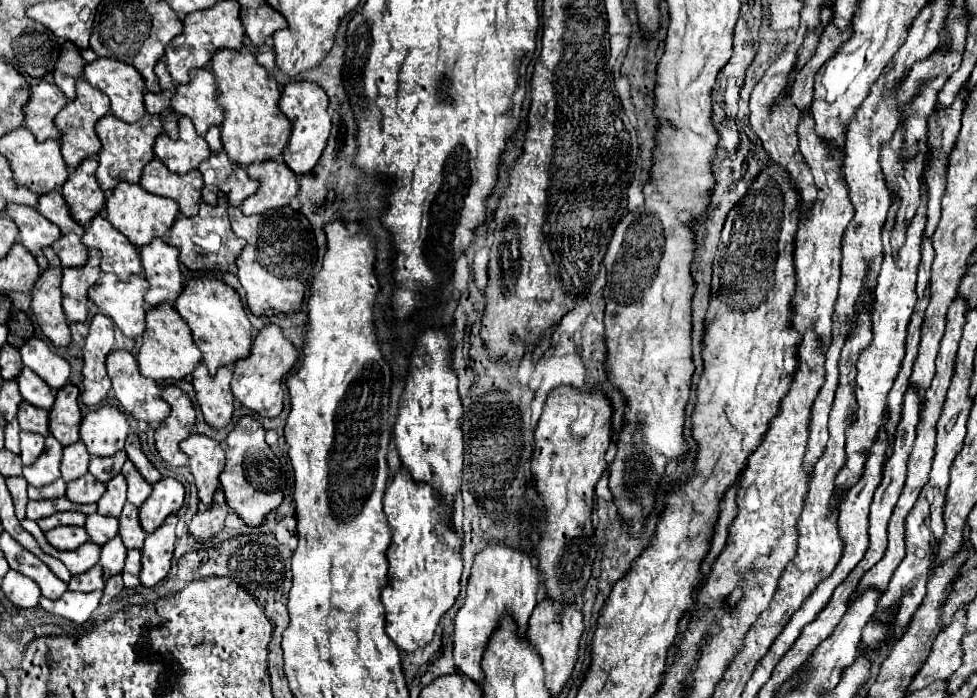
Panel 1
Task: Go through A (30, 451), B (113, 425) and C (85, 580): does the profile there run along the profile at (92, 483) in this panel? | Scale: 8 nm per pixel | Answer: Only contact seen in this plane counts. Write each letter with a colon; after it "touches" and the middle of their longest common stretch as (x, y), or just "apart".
A: apart
B: apart
C: apart

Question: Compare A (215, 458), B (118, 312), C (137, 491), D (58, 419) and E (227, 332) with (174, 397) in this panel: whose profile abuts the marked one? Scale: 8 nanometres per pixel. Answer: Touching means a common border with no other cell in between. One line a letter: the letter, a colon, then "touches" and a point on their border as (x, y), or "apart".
A: touches (182, 450)
B: apart
C: apart
D: apart
E: apart

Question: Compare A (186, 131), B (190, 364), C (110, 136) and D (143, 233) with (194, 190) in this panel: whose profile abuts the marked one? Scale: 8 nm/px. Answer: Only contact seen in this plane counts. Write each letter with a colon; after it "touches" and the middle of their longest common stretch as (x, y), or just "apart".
A: touches (173, 171)
B: apart
C: touches (144, 168)
D: touches (161, 196)

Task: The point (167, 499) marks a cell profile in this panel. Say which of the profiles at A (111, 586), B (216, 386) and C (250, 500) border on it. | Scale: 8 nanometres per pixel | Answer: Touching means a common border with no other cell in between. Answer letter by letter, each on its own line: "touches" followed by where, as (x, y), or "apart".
A: apart
B: apart
C: apart

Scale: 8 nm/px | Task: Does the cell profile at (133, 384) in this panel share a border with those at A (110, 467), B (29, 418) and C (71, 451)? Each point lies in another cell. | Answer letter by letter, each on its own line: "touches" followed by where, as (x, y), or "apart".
A: apart
B: apart
C: apart

